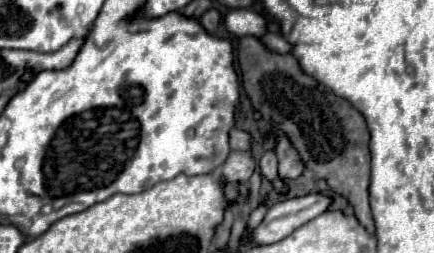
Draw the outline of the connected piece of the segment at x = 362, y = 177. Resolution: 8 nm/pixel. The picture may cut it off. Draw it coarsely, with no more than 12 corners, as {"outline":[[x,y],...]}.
{"outline":[[239,40],[243,88],[375,234],[369,130],[293,54]]}

